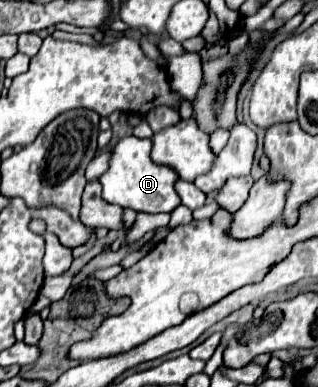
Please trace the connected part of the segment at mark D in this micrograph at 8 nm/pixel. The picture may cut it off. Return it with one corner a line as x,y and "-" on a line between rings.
127,136
117,142
113,148
113,158
109,170
99,178
103,184
103,198
109,204
117,204
123,208
133,208
137,212
173,212
179,204
181,198
175,190
175,182
179,180
179,174
161,164
153,164
151,160
151,138
137,138
137,136

